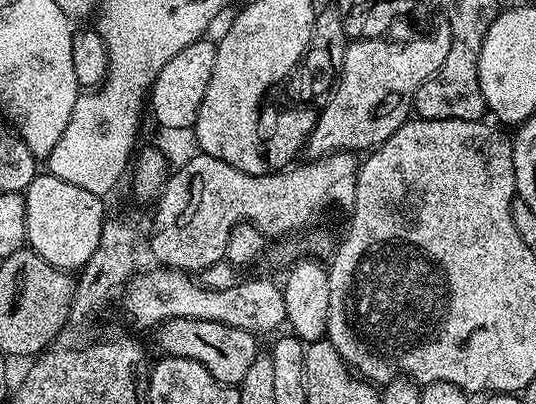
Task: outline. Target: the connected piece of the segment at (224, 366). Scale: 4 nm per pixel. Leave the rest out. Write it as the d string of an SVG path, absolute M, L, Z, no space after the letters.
M174 317L171 321L162 322L158 326L158 333L160 354L193 359L201 363L205 371L209 371L209 375L213 375L213 379L223 385L238 386L245 379L245 371L249 371L249 366L257 356L256 334L229 327L225 323Z

